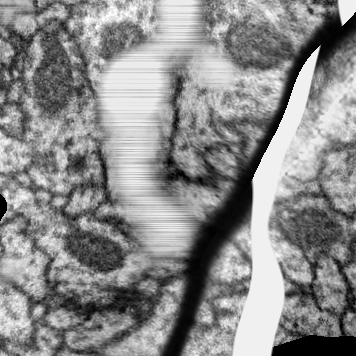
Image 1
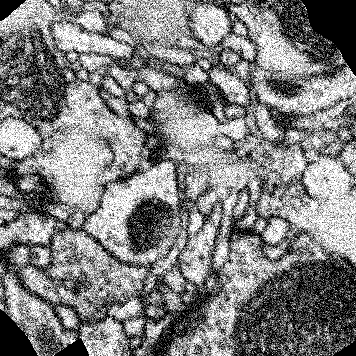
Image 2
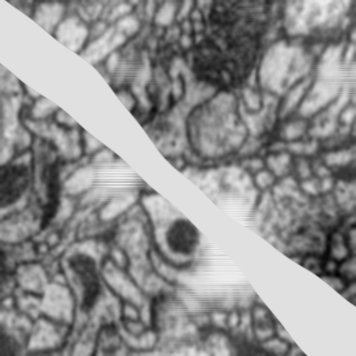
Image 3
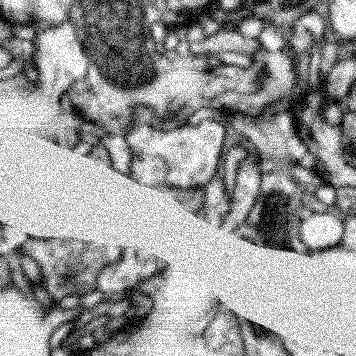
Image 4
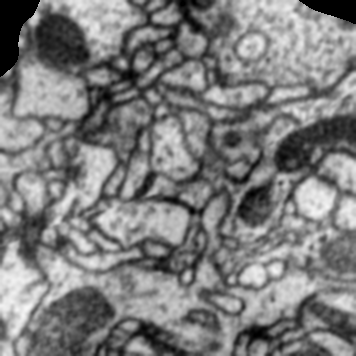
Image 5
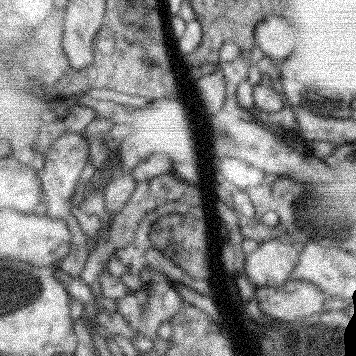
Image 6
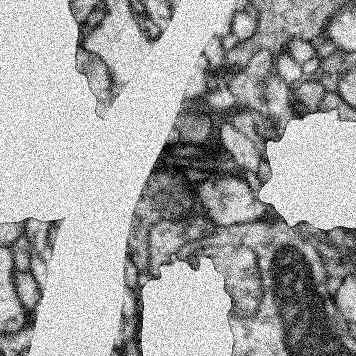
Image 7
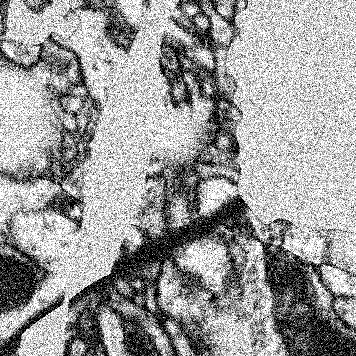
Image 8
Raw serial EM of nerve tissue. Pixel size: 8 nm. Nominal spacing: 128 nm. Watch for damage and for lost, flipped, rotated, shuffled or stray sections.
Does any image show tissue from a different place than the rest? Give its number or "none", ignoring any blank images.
1

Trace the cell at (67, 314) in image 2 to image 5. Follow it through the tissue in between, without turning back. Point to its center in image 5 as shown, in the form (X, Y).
(103, 77)

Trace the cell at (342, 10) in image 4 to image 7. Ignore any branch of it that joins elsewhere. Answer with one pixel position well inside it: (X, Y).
(347, 30)

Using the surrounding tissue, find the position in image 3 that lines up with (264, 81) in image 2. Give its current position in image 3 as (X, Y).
(27, 170)

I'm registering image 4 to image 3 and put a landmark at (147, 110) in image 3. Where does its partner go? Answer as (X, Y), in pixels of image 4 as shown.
(257, 100)

